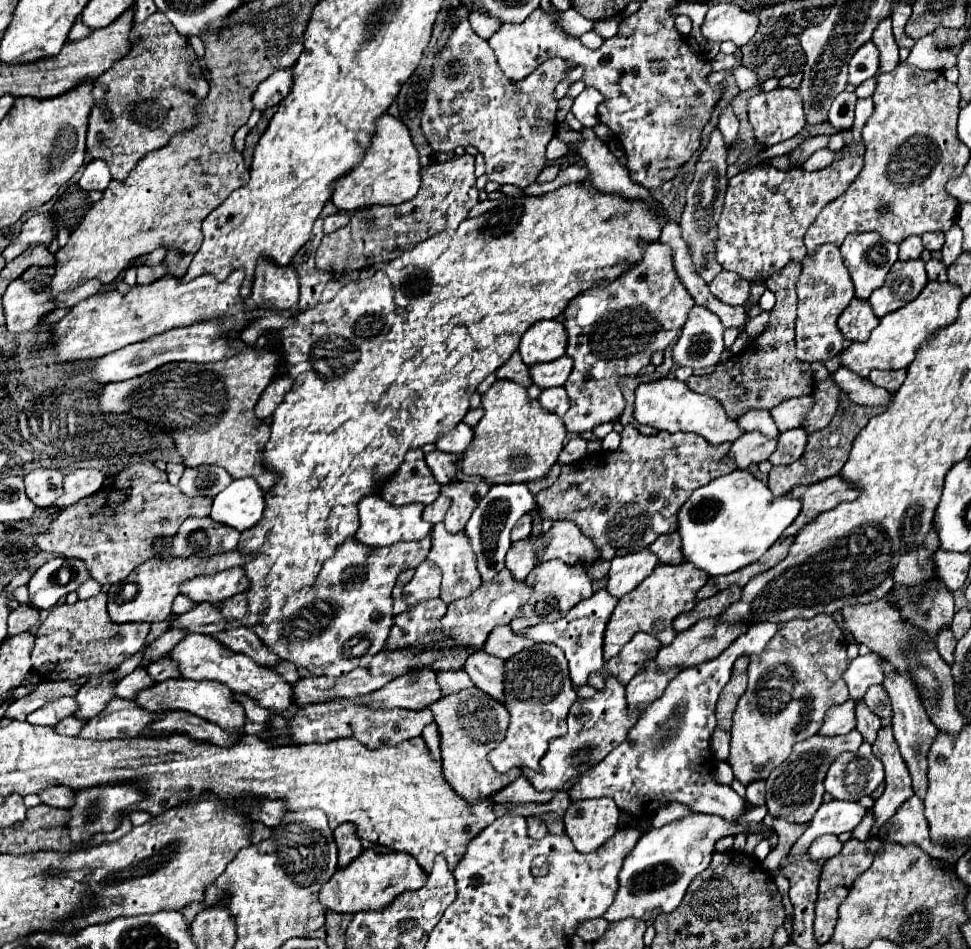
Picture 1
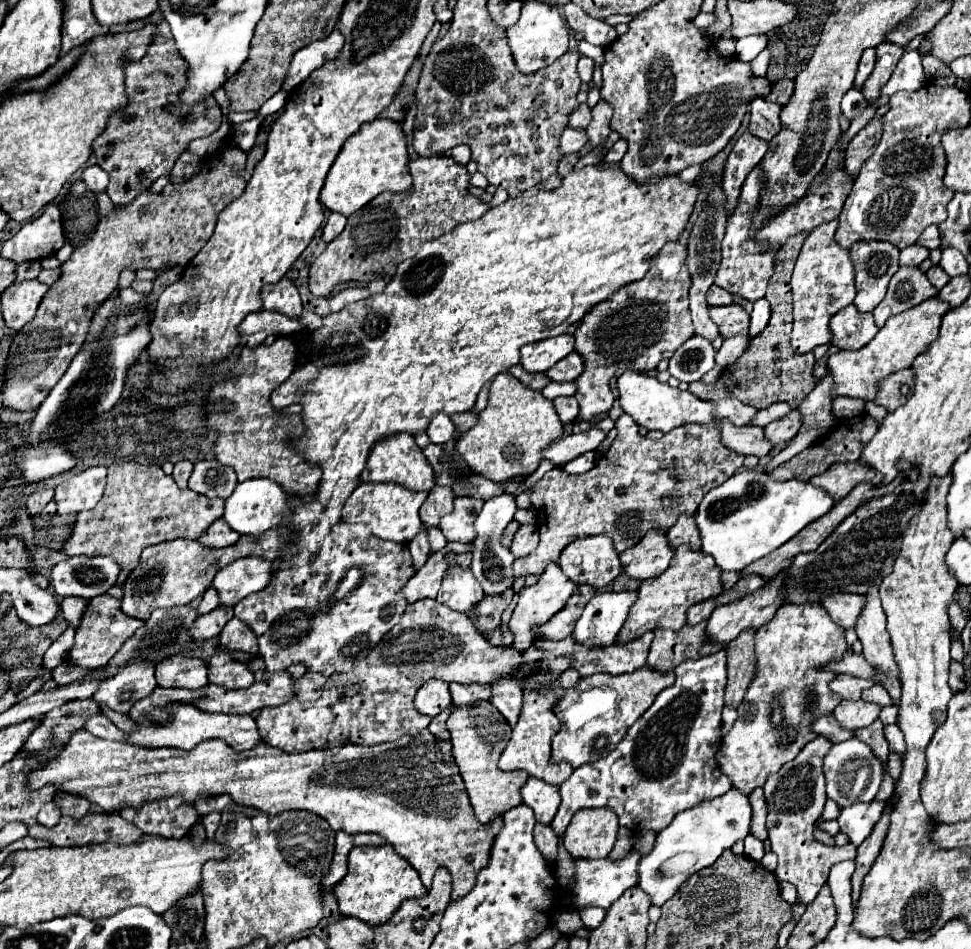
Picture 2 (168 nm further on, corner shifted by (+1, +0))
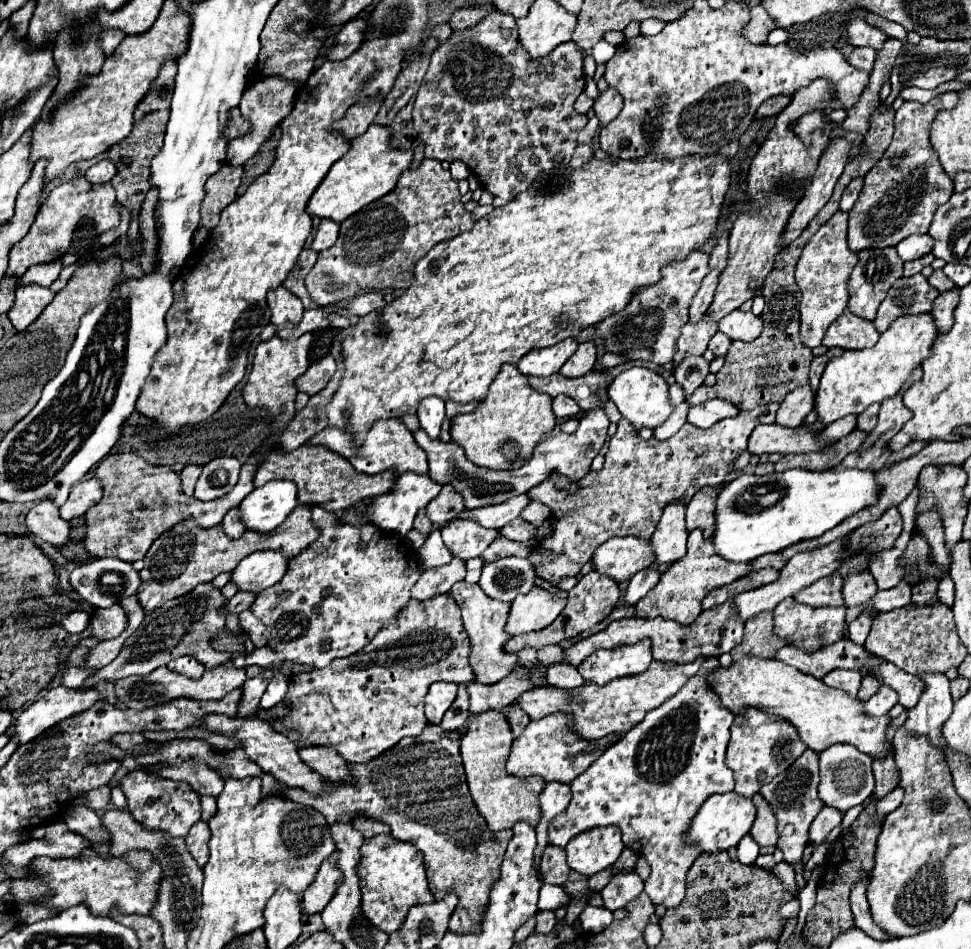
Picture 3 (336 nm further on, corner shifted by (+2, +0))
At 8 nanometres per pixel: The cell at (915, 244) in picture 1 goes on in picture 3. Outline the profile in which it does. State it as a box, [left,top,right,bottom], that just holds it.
[904,254,934,276]

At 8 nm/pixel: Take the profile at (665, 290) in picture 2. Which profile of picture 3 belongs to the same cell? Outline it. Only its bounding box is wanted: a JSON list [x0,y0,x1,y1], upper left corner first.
[596,250,708,366]

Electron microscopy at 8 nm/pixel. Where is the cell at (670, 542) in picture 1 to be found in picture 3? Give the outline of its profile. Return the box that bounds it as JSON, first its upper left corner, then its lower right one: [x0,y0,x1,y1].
[686,492,716,538]

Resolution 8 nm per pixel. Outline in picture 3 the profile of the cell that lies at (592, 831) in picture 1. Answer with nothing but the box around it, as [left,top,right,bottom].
[568,826,624,876]

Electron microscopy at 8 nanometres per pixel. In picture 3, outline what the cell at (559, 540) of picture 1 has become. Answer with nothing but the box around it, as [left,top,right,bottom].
[592,536,652,582]

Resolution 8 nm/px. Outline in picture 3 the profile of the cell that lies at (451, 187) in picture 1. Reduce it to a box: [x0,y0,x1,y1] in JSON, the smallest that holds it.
[306,160,468,306]

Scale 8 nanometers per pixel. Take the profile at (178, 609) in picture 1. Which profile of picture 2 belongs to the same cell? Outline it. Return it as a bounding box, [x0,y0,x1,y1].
[199,586,221,614]

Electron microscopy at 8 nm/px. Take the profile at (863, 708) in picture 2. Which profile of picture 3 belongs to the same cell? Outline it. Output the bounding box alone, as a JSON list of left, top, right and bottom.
[862,686,898,716]

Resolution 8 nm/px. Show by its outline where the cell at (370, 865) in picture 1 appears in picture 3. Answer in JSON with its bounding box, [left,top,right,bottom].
[360,836,432,932]

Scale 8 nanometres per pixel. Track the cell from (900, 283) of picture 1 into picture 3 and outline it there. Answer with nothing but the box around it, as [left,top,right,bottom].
[874,274,940,332]

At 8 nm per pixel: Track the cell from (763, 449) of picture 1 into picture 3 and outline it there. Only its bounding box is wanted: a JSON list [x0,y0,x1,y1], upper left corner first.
[776,386,814,428]

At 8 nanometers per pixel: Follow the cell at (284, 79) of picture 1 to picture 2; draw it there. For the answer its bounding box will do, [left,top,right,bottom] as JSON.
[283,28,345,92]

